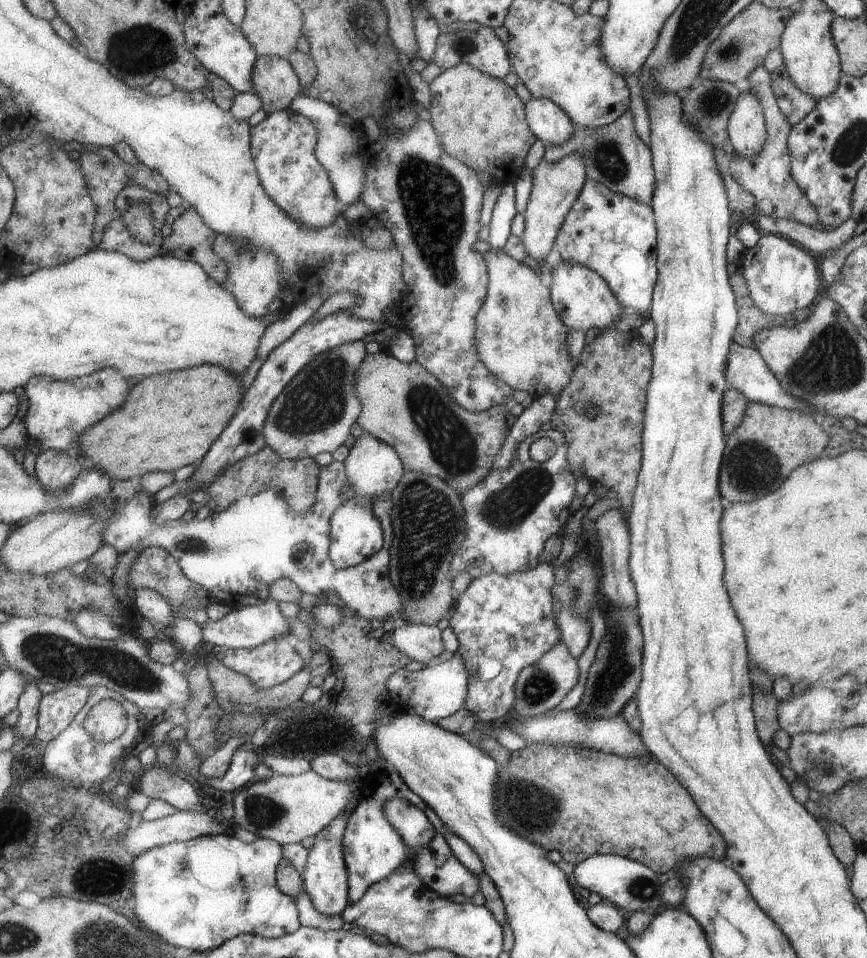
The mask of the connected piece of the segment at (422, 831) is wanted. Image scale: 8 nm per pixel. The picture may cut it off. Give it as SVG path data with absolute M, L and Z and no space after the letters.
M388 798L384 802L383 812L409 849L425 847L434 835L434 828L423 812L400 798Z

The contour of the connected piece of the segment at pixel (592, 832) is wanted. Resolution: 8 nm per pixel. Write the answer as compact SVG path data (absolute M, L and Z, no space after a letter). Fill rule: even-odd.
M528 742L521 750L511 751L509 760L504 765L497 765L497 770L495 808L501 822L523 839L541 844L546 851L557 850L565 862L576 865L591 855L619 855L647 864L658 875L673 870L683 858L709 856L717 859L725 854L725 842L719 832L697 810L687 790L649 754L622 757L575 745ZM549 800L555 804L553 816L549 814Z

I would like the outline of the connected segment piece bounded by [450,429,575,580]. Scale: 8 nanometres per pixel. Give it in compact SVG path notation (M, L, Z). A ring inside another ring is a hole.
M539 429L532 435L525 437L516 448L512 464L504 469L490 470L488 475L475 486L460 493L460 503L464 508L464 542L452 556L450 568L452 578L461 572L467 572L471 580L478 576L497 573L511 575L525 572L539 564L537 558L543 548L543 542L551 534L559 534L560 528L567 522L571 514L569 502L573 498L575 480L571 474L571 466L567 459L568 444L564 434L555 429ZM537 438L550 438L556 446L555 454L548 460L538 463L529 457L529 445Z

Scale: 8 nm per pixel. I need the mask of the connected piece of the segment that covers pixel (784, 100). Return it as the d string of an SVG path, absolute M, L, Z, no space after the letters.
M784 64L772 71L771 83L772 91L776 95L776 103L791 126L799 123L808 112L813 110L816 103L814 98L797 88L797 85L788 77Z

